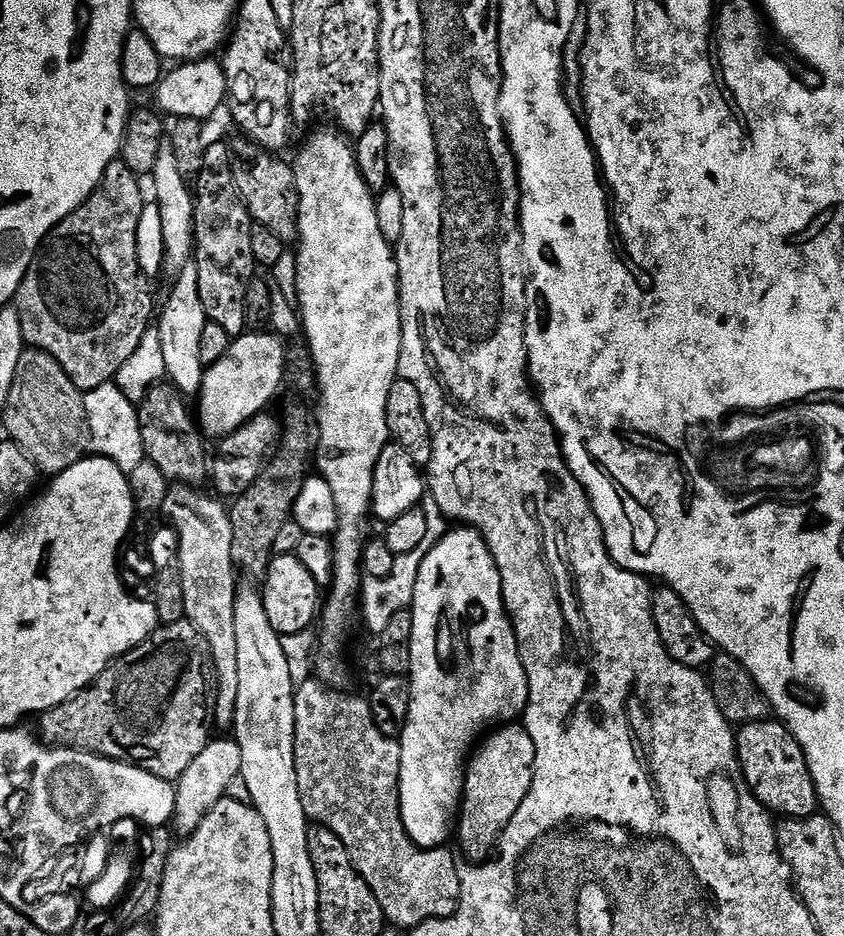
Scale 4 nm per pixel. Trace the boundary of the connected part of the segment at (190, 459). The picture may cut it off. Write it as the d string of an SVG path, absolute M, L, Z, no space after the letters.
M161 382L155 384L149 392L144 395L138 402L136 413L138 414L138 422L142 425L142 442L144 443L144 454L147 459L154 462L154 466L158 466L158 470L162 470L162 474L166 474L169 482L178 484L190 484L200 486L209 479L210 476L210 448L207 448L206 437L198 427L197 421L188 413L189 401L183 392L179 392L171 382Z

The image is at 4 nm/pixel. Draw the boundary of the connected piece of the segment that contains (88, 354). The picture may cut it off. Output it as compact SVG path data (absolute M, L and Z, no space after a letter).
M117 158L112 161L110 166L106 166L106 174L102 178L102 182L92 193L90 198L86 198L86 202L82 202L82 206L78 206L78 210L74 210L74 214L70 214L64 221L57 226L53 232L40 243L40 248L36 252L36 256L30 262L30 266L26 270L26 274L22 278L22 282L18 286L14 297L14 307L18 318L22 322L22 334L24 335L24 343L28 348L37 348L46 354L50 354L50 358L54 358L54 362L58 362L58 366L62 366L62 370L70 378L70 382L74 382L74 386L79 388L82 393L94 390L103 384L111 384L116 379L118 370L122 370L122 365L126 363L126 358L130 358L130 354L134 354L134 350L138 350L138 342L142 342L142 338L150 330L151 322L154 320L154 308L152 312L152 288L149 277L145 276L142 266L138 266L138 218L142 214L146 197L140 189L141 181L130 170L130 166L126 166L124 161Z

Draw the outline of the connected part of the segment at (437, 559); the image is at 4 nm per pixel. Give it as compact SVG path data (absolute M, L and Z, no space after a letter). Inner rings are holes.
M456 526L447 531L426 554L418 570L417 586L410 607L414 618L410 646L412 697L409 716L398 739L402 754L400 813L406 834L420 848L447 845L448 835L451 832L453 835L464 794L466 761L477 743L476 735L483 728L491 729L523 717L524 707L528 704L528 679L522 666L516 631L504 610L502 582L495 574L476 576L472 569L492 570L495 567L494 558L480 533L471 526Z

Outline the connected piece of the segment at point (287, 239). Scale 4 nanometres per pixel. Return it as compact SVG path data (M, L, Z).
M257 151L256 160L248 160L242 166L236 168L236 189L240 192L240 197L244 199L244 206L248 209L249 215L259 227L270 230L270 234L282 241L286 246L297 243L300 234L300 195L296 185L296 174L291 163L284 160L275 160L275 155L267 151Z

